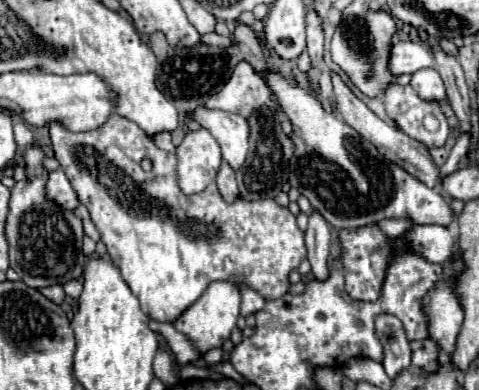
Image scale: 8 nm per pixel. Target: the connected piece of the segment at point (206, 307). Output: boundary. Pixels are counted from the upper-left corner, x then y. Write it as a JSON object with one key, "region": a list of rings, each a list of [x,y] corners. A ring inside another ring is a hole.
{"region":[[[214,281],[206,289],[206,293],[194,305],[190,305],[188,311],[184,311],[184,315],[178,317],[178,321],[174,323],[174,327],[180,333],[184,333],[192,341],[192,345],[204,355],[210,349],[222,347],[222,343],[226,339],[230,339],[230,333],[236,327],[236,319],[240,315],[240,301],[242,301],[240,291],[232,283]]]}

